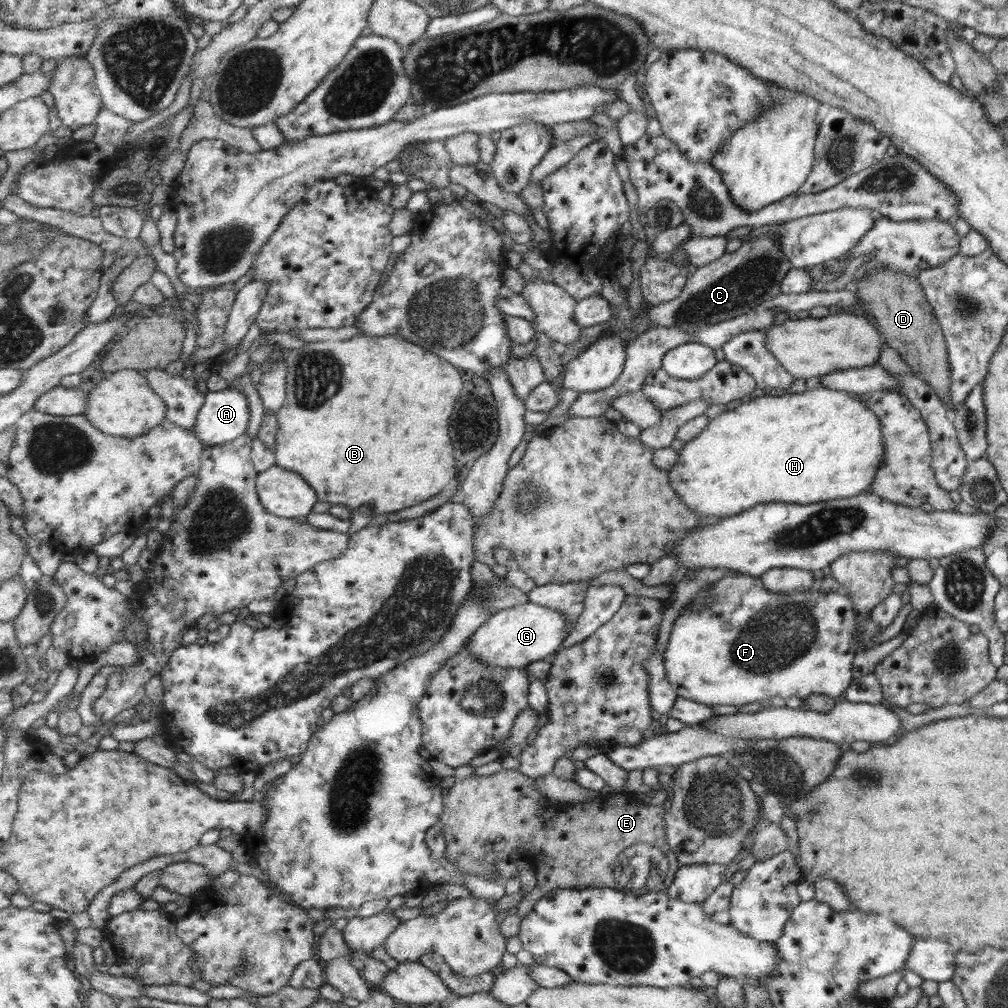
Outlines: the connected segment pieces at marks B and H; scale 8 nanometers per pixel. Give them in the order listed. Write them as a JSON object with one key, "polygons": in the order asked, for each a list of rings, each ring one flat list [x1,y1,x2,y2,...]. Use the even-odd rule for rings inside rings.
{"polygons":[[[361,334,343,341,306,342,306,345,298,349,285,351,285,355,288,358,288,388,286,401,277,412,281,423,276,436,276,464,303,475,309,486,315,489,321,501,347,506,353,512,352,529,349,533,356,533,368,527,369,522,377,516,397,513,404,508,417,506,450,487,457,476,457,468,453,458,453,442,449,436,449,418,463,392,464,381,462,373,459,374,460,370,456,366,437,356,433,351,395,335]],[[824,386,804,391,802,393,767,393,761,394,749,401,743,401,737,408,723,411,709,419,707,426,700,430,685,446,680,450,680,457,677,464,670,468,669,474,672,476,673,488,676,488,677,495,681,496,689,511,693,511,699,519,707,516,729,517,745,510,752,509,755,505,768,502,791,502,792,504,803,505,814,502,827,501,837,498,848,498,863,493,869,488,869,483,873,482,874,474,878,466,881,466,884,453,880,431,880,424,858,396,840,390,829,390]]]}

